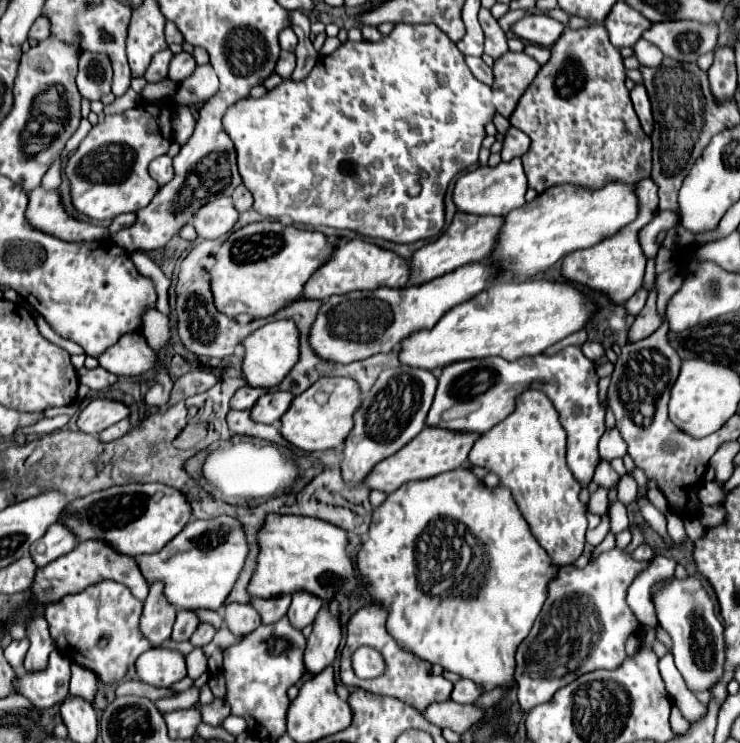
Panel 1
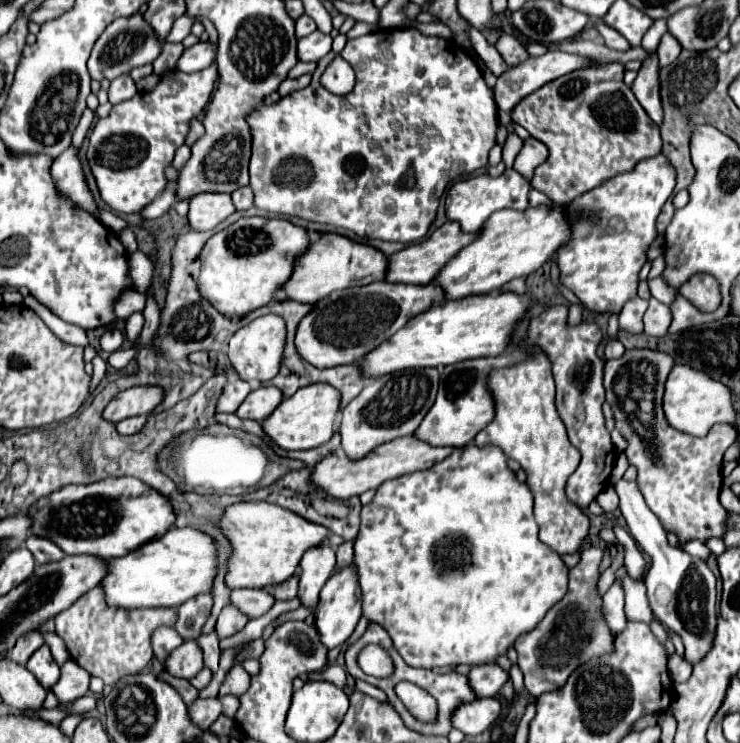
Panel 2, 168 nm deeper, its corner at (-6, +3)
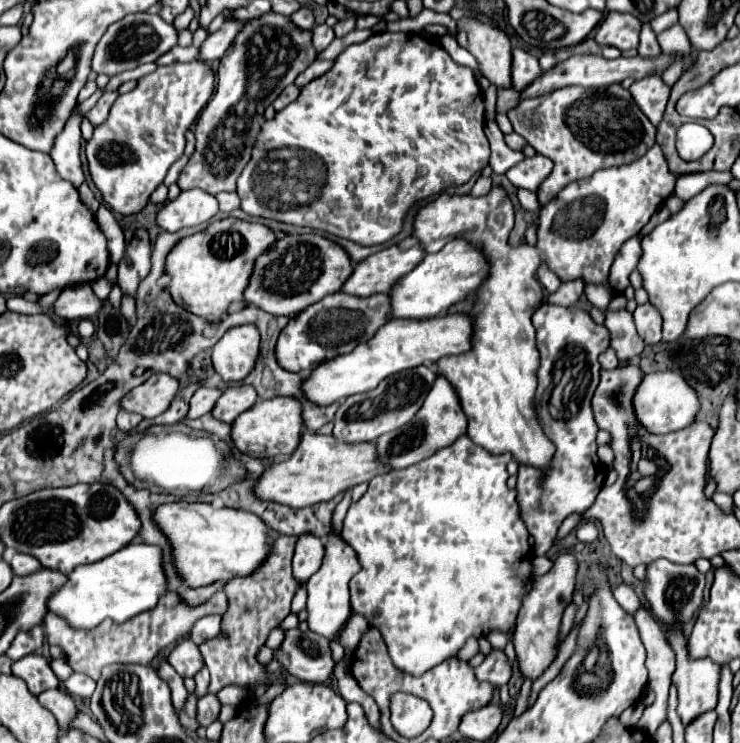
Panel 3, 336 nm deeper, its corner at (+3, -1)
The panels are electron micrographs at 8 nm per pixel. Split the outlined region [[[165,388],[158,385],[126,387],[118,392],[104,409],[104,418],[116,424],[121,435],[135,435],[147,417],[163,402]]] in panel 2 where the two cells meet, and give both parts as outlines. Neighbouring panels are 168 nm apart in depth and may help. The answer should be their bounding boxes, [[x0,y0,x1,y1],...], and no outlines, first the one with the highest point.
[[104,385,165,422],[116,415,147,435]]

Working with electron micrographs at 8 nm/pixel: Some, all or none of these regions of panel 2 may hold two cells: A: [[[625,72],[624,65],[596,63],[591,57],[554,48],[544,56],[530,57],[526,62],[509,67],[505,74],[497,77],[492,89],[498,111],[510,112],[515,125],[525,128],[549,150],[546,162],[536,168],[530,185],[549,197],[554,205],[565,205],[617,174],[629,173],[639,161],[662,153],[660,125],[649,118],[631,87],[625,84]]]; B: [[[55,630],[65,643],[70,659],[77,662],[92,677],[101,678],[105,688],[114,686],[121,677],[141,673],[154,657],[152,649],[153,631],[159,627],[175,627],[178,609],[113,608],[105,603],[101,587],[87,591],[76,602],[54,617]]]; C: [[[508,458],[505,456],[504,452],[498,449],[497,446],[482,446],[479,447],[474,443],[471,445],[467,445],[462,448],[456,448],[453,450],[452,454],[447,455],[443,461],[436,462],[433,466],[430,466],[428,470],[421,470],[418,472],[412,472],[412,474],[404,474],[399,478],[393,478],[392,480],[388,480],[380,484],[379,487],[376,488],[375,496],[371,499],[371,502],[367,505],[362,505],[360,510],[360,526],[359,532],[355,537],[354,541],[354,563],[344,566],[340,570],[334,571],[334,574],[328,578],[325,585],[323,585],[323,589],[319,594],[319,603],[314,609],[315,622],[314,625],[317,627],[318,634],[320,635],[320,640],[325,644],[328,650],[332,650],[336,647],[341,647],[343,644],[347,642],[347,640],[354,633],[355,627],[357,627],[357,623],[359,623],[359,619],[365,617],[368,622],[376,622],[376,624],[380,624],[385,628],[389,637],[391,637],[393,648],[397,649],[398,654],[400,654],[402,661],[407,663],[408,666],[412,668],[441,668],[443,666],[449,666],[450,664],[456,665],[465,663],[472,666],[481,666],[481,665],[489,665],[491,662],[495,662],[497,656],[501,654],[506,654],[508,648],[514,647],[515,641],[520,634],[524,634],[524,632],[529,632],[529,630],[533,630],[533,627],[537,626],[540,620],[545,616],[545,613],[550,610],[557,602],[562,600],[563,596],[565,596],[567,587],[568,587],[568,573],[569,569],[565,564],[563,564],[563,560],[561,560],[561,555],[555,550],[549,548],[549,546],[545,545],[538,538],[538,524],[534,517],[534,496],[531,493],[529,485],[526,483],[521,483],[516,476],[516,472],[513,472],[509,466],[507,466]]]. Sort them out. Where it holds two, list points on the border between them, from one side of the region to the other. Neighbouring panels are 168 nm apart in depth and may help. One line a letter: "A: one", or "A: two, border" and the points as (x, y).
A: two, border (594, 62), (580, 69), (574, 69), (542, 85), (523, 97), (512, 108), (510, 113)
B: one
C: two, border (355, 562), (357, 580), (361, 590), (362, 616)

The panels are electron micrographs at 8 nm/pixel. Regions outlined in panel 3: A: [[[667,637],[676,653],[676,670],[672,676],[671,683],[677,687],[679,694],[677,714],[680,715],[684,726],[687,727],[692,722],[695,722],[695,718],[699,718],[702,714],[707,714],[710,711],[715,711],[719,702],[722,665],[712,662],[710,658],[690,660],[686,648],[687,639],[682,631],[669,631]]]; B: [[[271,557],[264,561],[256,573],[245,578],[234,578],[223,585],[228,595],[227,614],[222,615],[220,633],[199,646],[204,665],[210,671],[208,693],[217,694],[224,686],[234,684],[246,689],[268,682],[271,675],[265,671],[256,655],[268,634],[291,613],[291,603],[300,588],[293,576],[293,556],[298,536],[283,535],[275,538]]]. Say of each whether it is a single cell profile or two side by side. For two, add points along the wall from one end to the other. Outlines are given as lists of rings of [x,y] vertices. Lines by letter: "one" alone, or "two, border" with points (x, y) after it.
A: one
B: one

